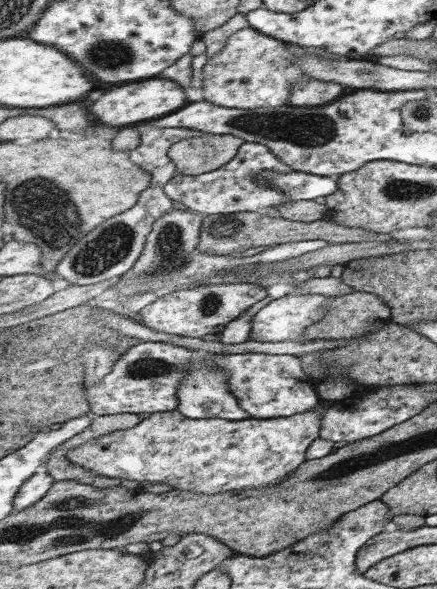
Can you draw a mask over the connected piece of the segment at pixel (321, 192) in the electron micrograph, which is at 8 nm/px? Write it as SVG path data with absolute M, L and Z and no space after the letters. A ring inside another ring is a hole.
M269 172L268 182L277 189L283 189L289 199L313 201L321 196L329 196L337 190L336 177L317 176L304 172Z

